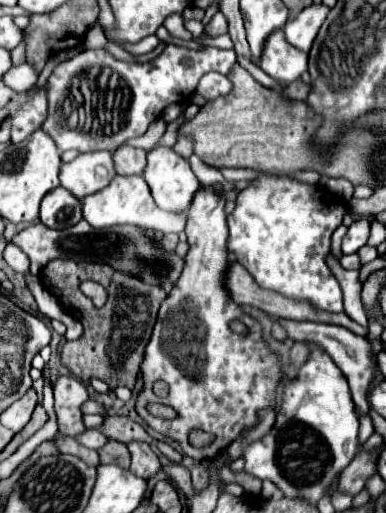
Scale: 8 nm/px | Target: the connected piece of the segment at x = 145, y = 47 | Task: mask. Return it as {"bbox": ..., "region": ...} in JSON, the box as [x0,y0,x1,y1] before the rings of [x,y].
{"bbox":[122,35,160,55],"region":[[[150,35],[137,44],[124,43],[122,46],[124,50],[132,55],[144,55],[155,49],[158,43],[160,43],[158,37],[156,35]]]}

